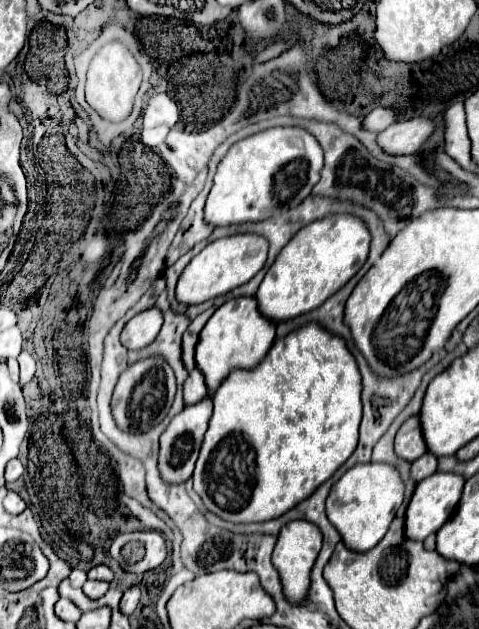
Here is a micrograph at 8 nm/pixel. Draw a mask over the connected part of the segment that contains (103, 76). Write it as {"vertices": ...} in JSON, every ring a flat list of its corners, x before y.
{"vertices":[[110,42,98,50,98,54,92,58,88,68,88,80,86,80,86,102,104,118,110,122,120,122,132,112,134,94,138,92,142,80,142,70,132,56,132,52,122,42]]}

